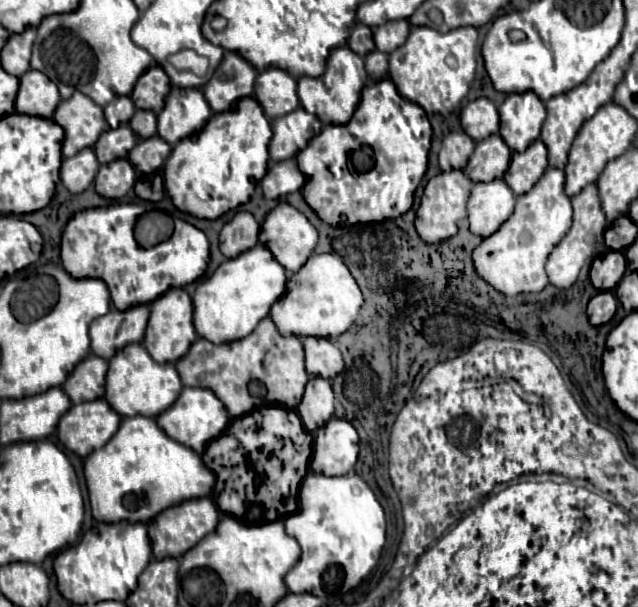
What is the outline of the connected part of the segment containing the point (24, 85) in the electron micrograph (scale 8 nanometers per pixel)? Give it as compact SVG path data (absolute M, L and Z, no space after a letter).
M26 71L20 77L20 89L16 97L16 113L34 115L34 117L52 117L60 101L58 87L40 71Z

